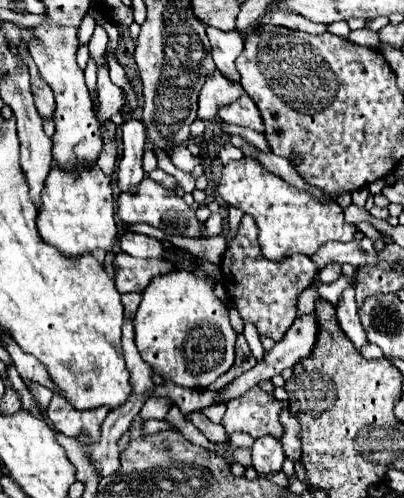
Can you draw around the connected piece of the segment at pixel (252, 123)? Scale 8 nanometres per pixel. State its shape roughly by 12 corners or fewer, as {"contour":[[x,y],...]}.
{"contour":[[242,94],[220,118],[264,134],[260,110],[248,94]]}

